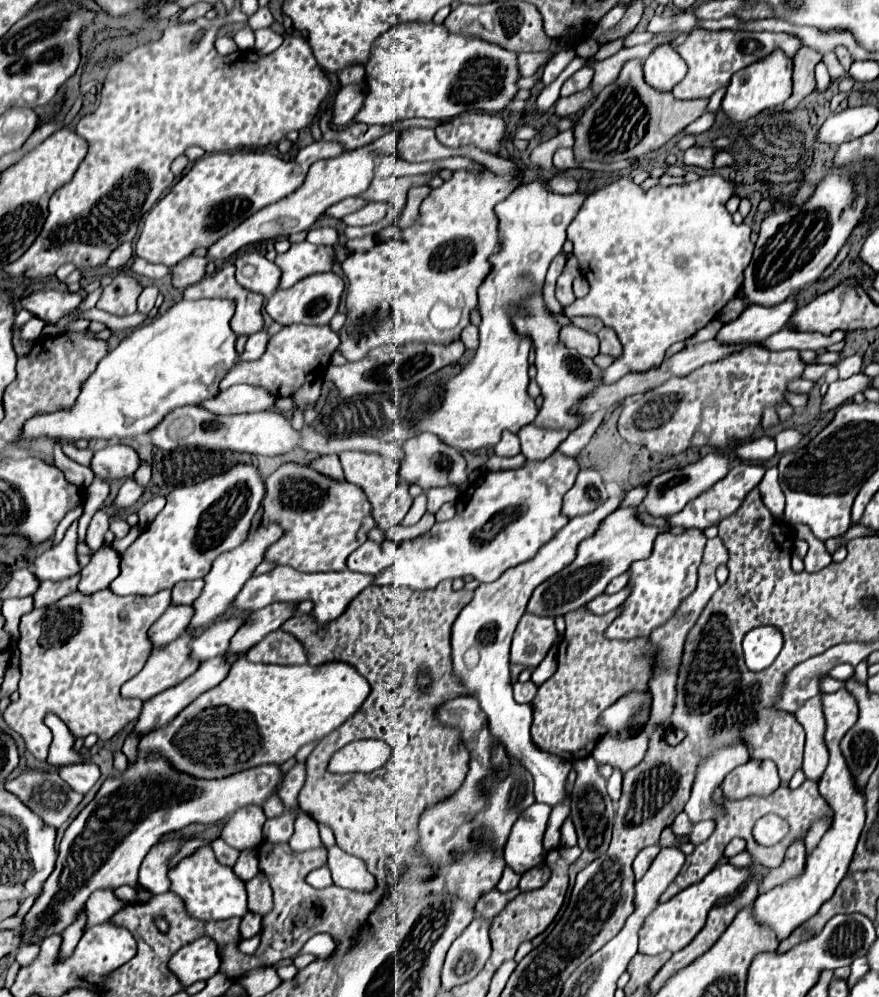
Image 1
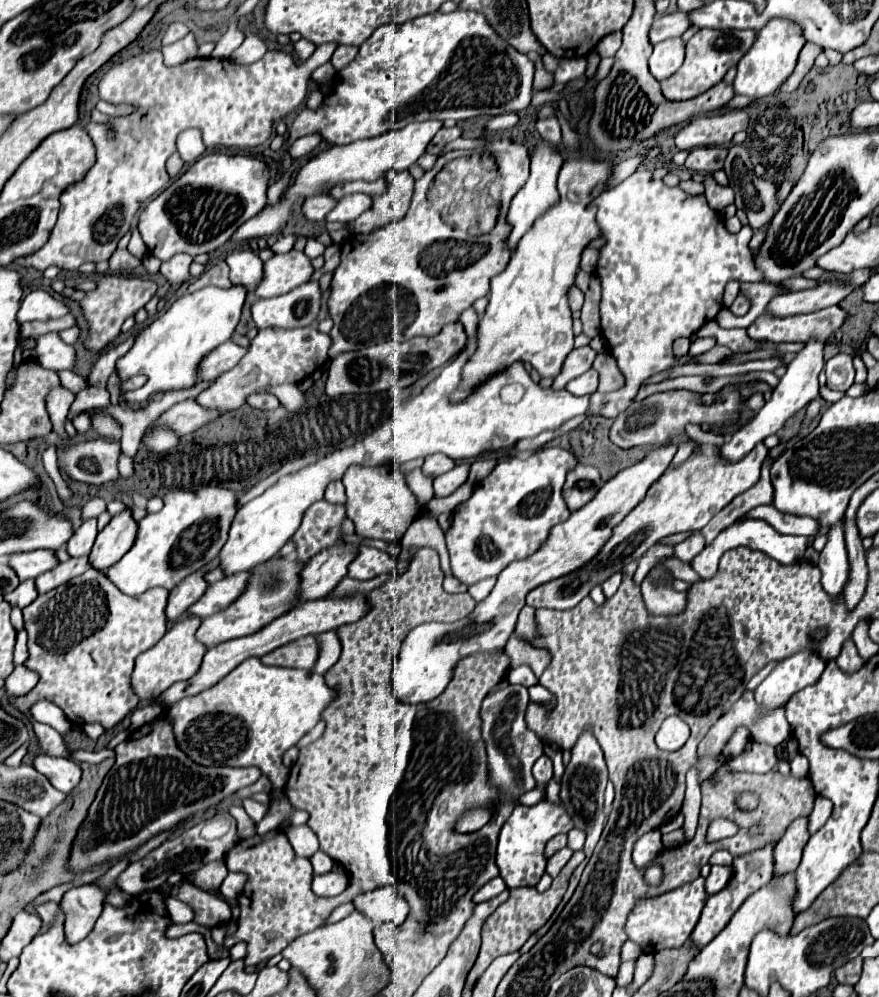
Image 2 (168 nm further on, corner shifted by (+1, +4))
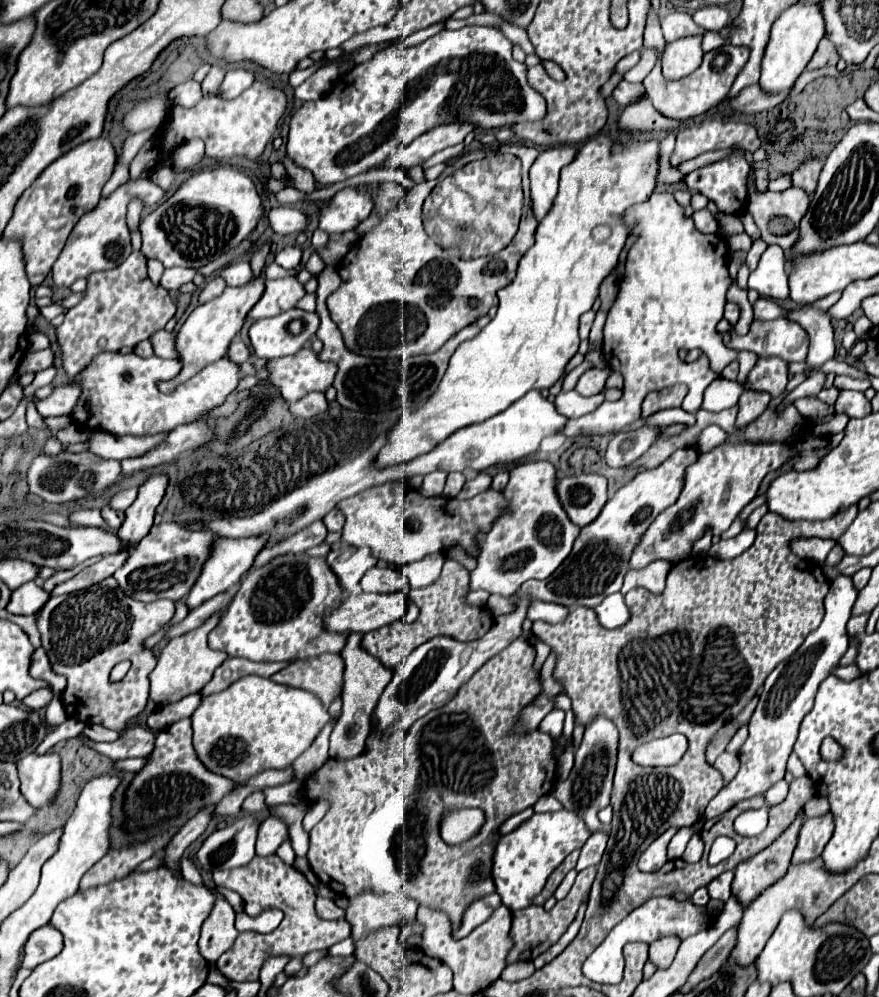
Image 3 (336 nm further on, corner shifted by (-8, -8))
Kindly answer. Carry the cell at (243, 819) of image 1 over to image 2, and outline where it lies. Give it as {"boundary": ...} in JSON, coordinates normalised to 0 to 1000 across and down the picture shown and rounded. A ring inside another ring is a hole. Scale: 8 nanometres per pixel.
{"boundary":[[[280,800],[280,802],[278,802],[278,812],[280,812],[280,816],[282,816],[289,824],[296,824],[296,822],[303,818],[305,808],[303,808],[303,806],[296,806],[296,804],[287,802],[287,800]]]}

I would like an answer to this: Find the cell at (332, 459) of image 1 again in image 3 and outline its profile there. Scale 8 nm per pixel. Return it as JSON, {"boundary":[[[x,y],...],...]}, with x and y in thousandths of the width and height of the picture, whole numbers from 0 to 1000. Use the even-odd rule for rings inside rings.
{"boundary":[[[379,510],[372,518],[370,518],[370,528],[374,534],[388,534],[390,532],[390,526],[392,526],[392,518],[386,510]]]}

